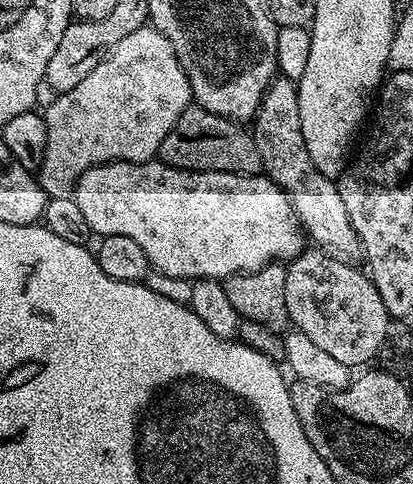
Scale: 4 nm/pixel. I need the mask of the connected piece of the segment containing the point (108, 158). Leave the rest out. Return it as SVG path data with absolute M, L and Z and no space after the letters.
M149 24L138 28L138 32L130 32L130 36L126 36L126 40L121 40L121 42L102 59L98 64L98 68L94 68L94 72L90 72L86 76L86 80L82 80L76 87L70 88L70 92L57 94L51 100L53 102L49 104L48 110L46 109L46 113L44 114L44 123L48 129L48 135L46 136L46 156L41 160L38 167L39 184L41 188L47 192L49 199L71 195L73 191L75 191L77 180L80 179L87 170L95 166L101 166L107 162L153 161L160 153L162 140L166 140L170 128L174 128L178 116L182 116L182 112L193 101L193 96L192 89L190 88L190 80L186 76L182 64L176 59L176 53L170 44L170 40L166 40L166 36L162 32L158 32L155 26Z

